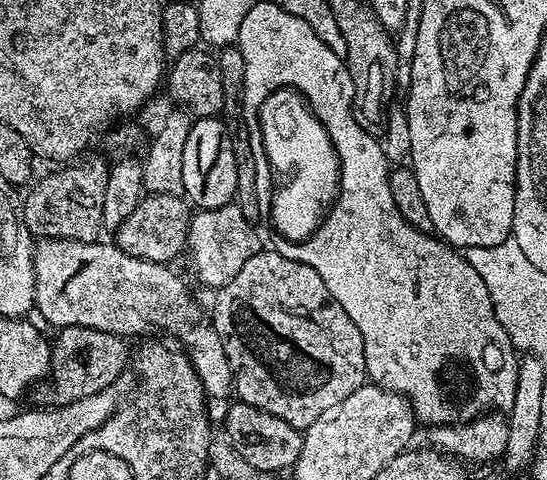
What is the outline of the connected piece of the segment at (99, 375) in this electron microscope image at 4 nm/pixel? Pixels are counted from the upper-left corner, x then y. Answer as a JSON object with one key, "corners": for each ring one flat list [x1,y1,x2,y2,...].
{"corners":[[63,327,55,335,58,336,52,339,50,366,54,395,59,404,80,401,80,397,100,393,100,389,111,387,127,370,132,351,126,348,127,340,123,336,87,327]]}

